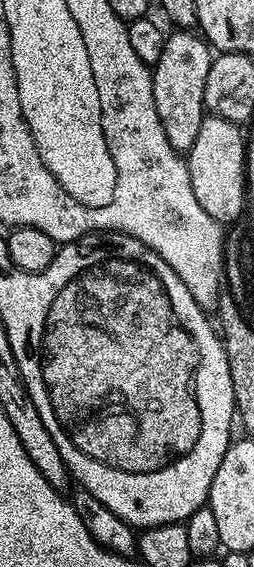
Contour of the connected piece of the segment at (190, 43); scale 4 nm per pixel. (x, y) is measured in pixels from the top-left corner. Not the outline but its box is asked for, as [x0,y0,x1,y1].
[152,30,212,154]

